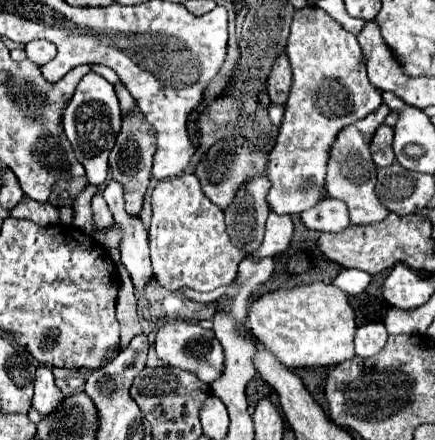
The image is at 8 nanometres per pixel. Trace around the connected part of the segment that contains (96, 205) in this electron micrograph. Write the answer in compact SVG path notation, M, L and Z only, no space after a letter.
M96 193L92 197L91 207L94 209L94 221L96 221L96 231L102 231L106 227L110 227L110 223L114 221L110 215L110 207L106 207L106 201L102 199L100 193Z

